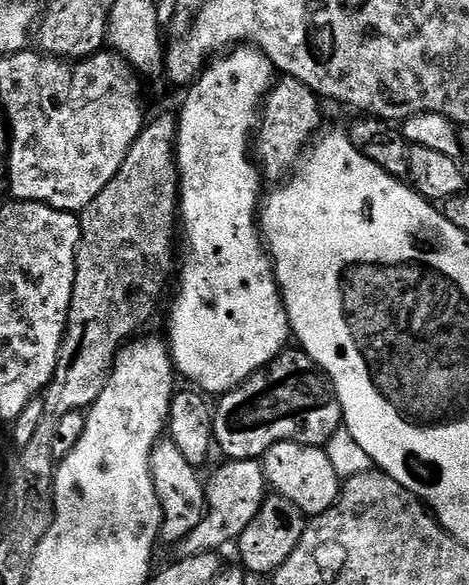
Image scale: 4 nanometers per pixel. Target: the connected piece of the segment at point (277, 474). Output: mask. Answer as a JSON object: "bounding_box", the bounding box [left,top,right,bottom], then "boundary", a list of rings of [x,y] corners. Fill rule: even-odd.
{"bounding_box":[261,441,341,518],"boundary":[[[286,441],[269,447],[261,460],[268,486],[278,496],[289,499],[289,503],[297,506],[308,518],[319,517],[329,511],[329,507],[333,507],[339,498],[341,478],[337,471],[333,471],[333,463],[329,463],[326,448]]]}

